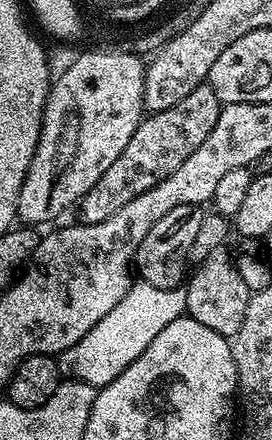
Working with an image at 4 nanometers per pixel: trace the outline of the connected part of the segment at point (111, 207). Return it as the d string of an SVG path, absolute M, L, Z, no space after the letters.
M204 82L195 87L193 94L185 94L177 106L150 113L137 130L133 130L129 146L121 150L121 158L117 158L117 162L113 162L113 166L109 166L109 170L105 170L105 174L101 174L101 178L97 178L97 182L83 195L77 205L78 219L84 224L105 222L105 218L117 214L125 202L133 202L133 198L169 178L169 174L173 174L173 170L177 170L177 166L181 166L181 162L185 162L185 158L189 158L205 138L209 138L213 126L217 126L220 107L217 94L210 84Z

